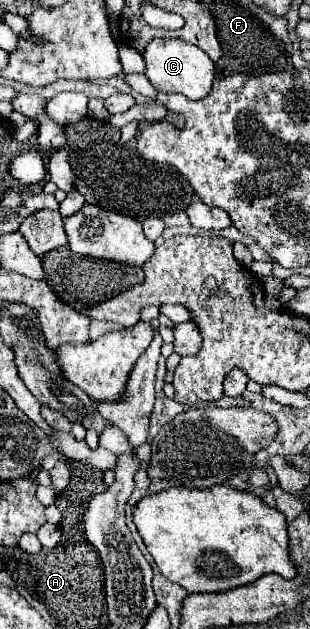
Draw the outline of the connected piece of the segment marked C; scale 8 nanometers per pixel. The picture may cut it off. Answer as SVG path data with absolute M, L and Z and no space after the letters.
M154 38L152 42L148 42L142 56L146 62L146 78L158 92L176 92L184 94L190 100L200 100L212 88L214 62L208 58L204 50L196 48L194 44L170 38Z

